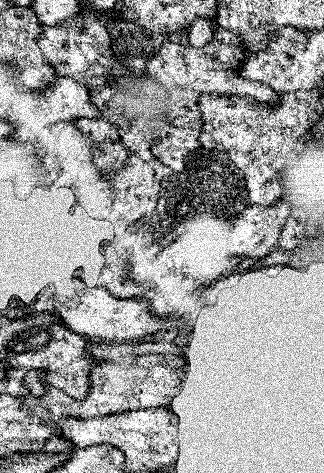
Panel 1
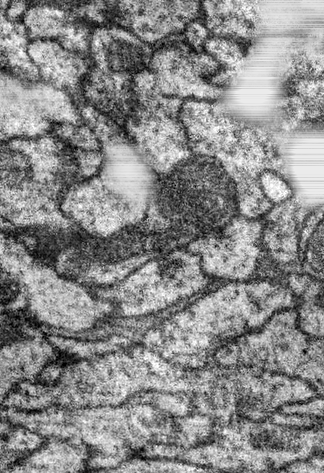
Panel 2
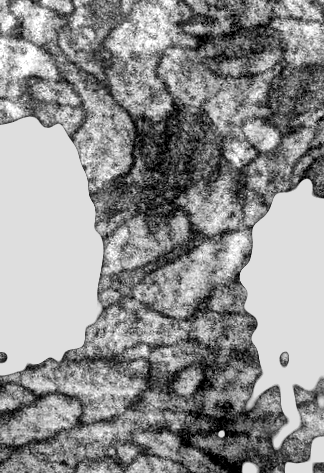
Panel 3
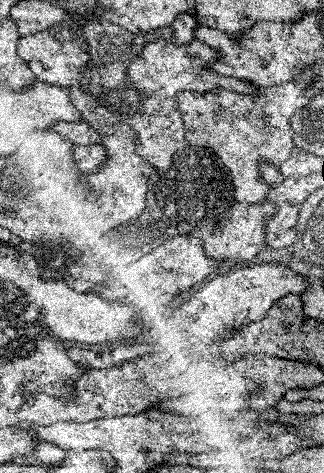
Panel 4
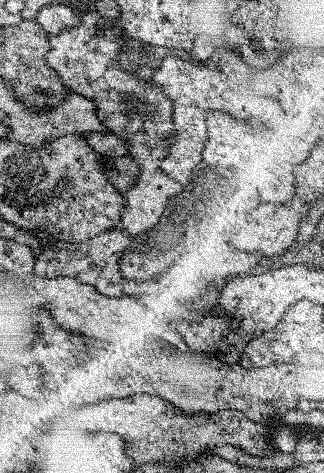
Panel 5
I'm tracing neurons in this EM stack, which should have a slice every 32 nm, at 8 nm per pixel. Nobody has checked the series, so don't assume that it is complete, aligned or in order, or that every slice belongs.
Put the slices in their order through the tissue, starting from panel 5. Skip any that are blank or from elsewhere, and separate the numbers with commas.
5, 1, 4, 2, 3

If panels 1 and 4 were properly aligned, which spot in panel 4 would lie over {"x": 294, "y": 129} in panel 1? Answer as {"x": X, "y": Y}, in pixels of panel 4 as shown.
{"x": 280, "y": 125}

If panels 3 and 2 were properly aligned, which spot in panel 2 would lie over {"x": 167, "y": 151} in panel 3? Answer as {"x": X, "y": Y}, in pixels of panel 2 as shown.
{"x": 180, "y": 198}

